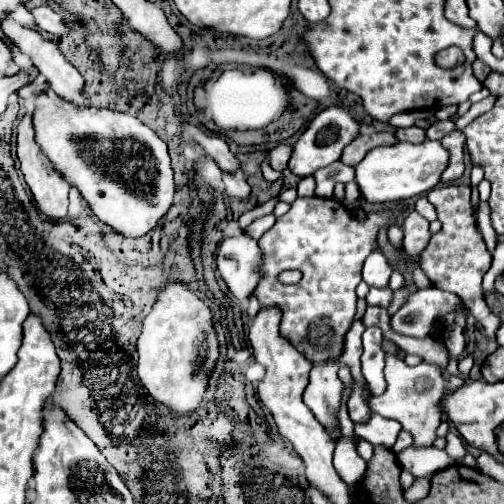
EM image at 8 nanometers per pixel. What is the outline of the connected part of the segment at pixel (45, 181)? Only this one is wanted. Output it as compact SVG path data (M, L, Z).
M25 115L23 121L19 123L19 135L17 135L17 157L21 161L21 171L25 177L25 183L29 185L33 199L39 207L39 211L53 219L65 219L67 217L67 193L69 193L69 183L65 183L65 179L61 179L61 175L57 175L57 171L53 171L49 159L39 155L39 147L33 139L33 125L31 125L31 115Z

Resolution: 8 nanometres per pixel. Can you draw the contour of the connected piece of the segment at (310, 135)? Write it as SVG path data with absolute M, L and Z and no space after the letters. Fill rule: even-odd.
M341 107L323 109L319 115L315 115L315 119L309 123L309 127L301 133L301 137L293 145L293 155L289 159L291 173L297 177L307 177L307 175L313 175L317 169L337 161L341 157L343 147L353 141L357 131L359 131L359 125L353 121L353 117L345 109Z

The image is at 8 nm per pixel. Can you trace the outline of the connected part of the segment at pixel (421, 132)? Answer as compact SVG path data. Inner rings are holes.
M415 125L407 127L407 129L397 129L395 135L397 135L397 141L405 141L405 143L421 143L427 139L425 129L415 127Z

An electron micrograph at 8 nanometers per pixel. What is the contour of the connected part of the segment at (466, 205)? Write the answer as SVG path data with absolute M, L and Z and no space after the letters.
M437 185L427 193L427 199L435 205L437 217L443 227L437 235L433 235L433 239L421 253L421 269L431 281L435 281L435 287L459 295L467 309L471 309L473 317L483 325L487 337L495 339L495 333L501 327L501 319L487 309L481 291L481 279L491 267L491 253L487 251L473 217L471 189L467 185Z

